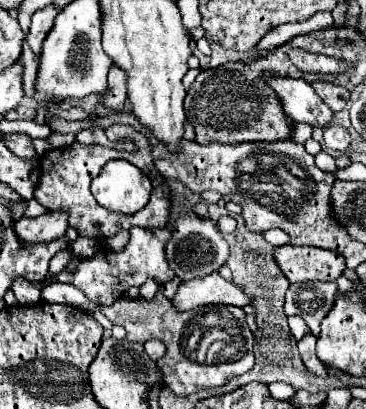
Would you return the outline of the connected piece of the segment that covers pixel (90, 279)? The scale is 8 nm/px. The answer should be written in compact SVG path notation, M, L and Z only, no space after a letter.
M130 229L130 241L122 251L112 251L110 247L100 247L94 257L80 259L76 271L64 269L54 281L70 283L86 293L88 299L100 305L112 305L118 297L122 297L130 287L140 287L146 279L154 279L158 283L166 283L174 279L174 271L168 267L164 247L170 239L170 229Z

